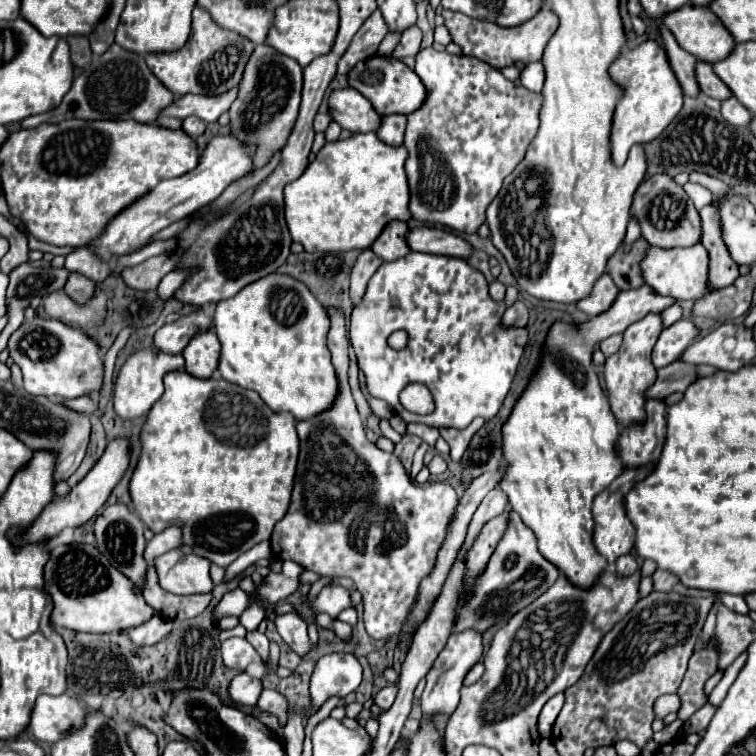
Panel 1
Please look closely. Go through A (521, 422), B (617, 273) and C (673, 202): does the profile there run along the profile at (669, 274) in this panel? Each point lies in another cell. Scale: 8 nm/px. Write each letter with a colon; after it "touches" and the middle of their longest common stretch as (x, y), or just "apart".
A: touches (660, 293)
B: touches (640, 267)
C: touches (674, 247)

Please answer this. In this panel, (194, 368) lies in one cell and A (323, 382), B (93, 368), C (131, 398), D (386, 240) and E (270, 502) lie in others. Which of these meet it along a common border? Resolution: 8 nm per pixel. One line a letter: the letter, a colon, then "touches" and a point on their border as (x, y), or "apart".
A: touches (220, 349)
B: apart
C: touches (184, 360)
D: apart
E: touches (197, 376)

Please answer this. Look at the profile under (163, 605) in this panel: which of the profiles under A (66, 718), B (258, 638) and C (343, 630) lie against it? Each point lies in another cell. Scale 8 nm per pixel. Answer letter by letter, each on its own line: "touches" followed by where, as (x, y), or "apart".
A: apart
B: apart
C: apart

